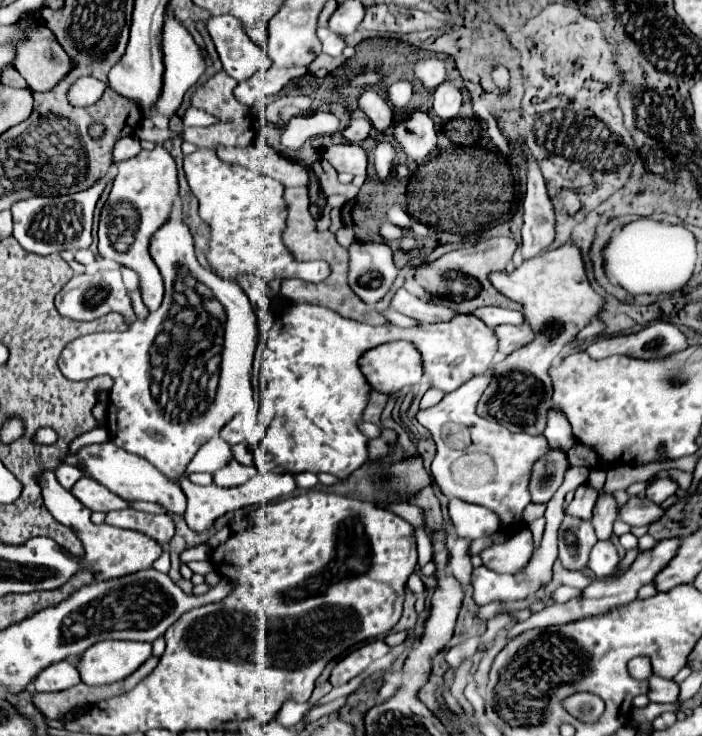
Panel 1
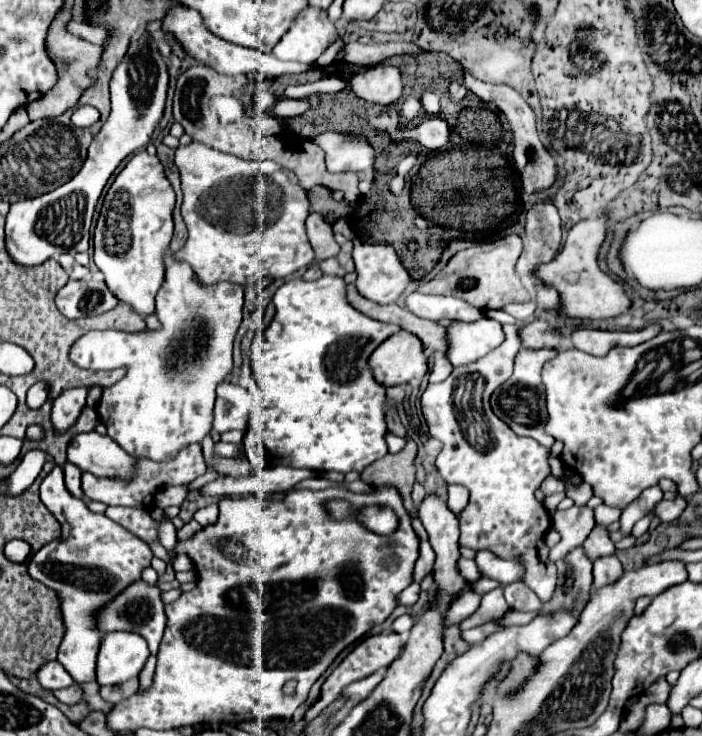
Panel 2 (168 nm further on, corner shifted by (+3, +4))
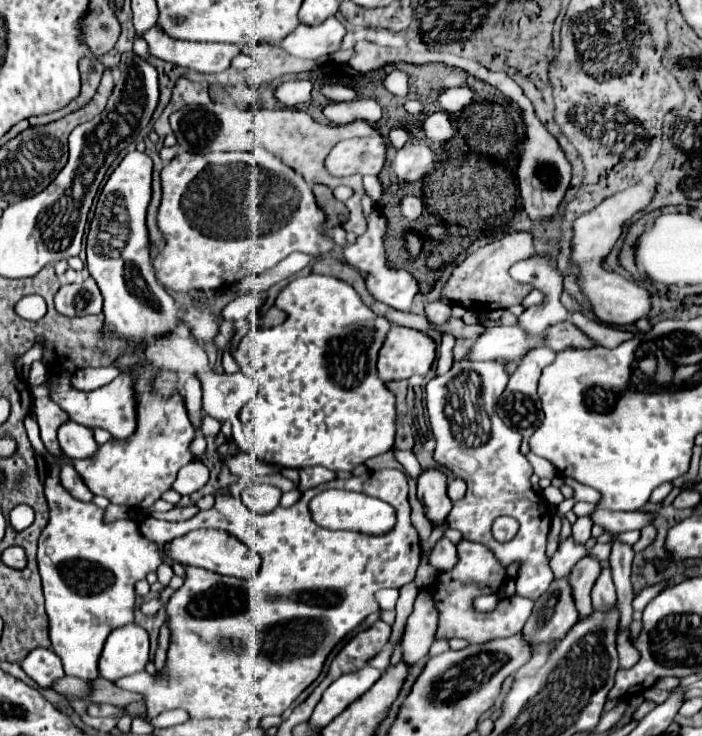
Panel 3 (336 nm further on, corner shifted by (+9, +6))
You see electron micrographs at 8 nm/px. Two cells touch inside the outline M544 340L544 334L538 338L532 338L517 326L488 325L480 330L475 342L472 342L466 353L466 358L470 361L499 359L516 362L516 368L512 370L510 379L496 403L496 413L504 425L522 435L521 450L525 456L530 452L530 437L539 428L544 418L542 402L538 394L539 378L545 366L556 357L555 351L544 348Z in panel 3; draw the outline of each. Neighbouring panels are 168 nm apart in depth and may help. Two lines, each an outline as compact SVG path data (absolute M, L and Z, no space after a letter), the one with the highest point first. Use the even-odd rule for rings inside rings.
M488 325L480 330L475 342L467 350L470 361L506 360L516 362L525 352L544 346L544 334L538 338L528 336L517 326Z
M544 346L532 348L525 352L523 357L516 361L516 368L512 370L510 379L496 403L496 413L503 424L522 435L521 450L525 456L530 452L530 437L539 428L544 418L542 402L538 394L539 378L545 366L554 361L555 357L555 351L544 348Z

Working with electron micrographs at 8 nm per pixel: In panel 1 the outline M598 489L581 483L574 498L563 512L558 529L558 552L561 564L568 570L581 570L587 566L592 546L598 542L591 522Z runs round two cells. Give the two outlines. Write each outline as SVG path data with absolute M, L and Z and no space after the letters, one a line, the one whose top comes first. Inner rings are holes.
M587 482L581 483L575 490L574 498L569 505L566 505L568 514L581 521L591 520L593 507L599 495L598 489L590 487Z
M563 512L558 529L558 552L561 564L568 570L587 566L592 546L598 542L591 520L581 521Z

